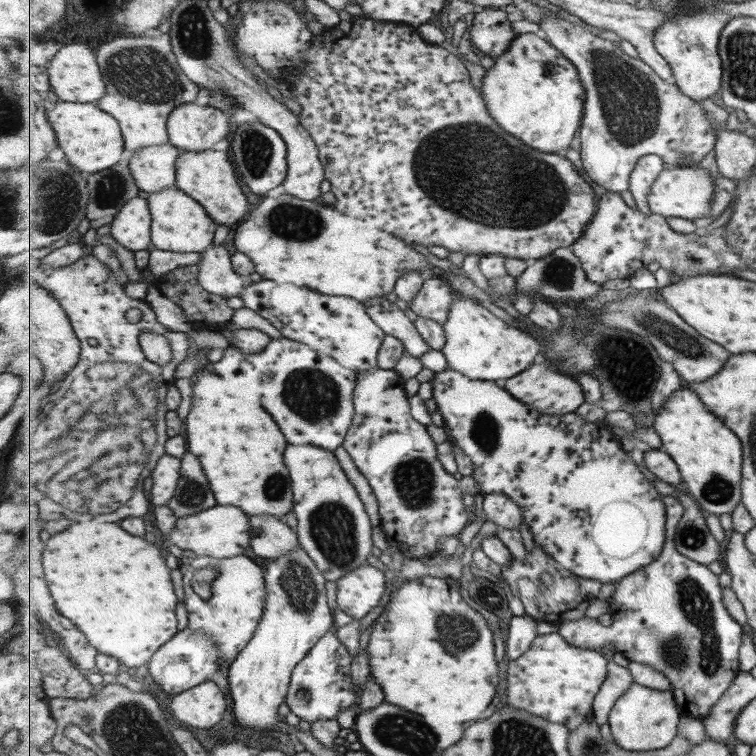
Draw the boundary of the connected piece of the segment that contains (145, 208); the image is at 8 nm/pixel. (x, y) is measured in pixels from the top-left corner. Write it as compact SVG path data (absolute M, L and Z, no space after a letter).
M143 198L129 200L110 227L109 234L123 247L131 251L147 250L149 244L153 244L153 215L149 201Z

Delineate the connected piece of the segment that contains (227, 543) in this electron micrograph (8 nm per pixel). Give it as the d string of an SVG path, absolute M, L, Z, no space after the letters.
M217 505L199 514L178 518L173 532L167 536L169 543L179 546L183 551L192 550L199 556L214 556L215 558L231 558L234 556L252 554L250 543L250 520L241 508L227 505Z

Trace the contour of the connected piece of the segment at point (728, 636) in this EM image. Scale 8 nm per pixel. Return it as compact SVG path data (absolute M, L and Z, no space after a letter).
M674 494L663 497L667 507L666 541L662 555L650 565L622 578L616 585L614 594L609 599L613 622L602 626L597 619L581 617L580 619L564 621L559 626L559 634L567 642L576 647L599 650L600 646L611 644L617 652L629 661L642 662L651 665L667 676L672 684L672 692L679 710L683 716L702 721L711 714L713 706L723 698L723 694L731 688L739 671L739 648L743 644L746 626L741 626L723 604L723 588L719 575L707 568L707 565L691 560L681 554L675 544L676 528L680 518L683 518L685 507Z

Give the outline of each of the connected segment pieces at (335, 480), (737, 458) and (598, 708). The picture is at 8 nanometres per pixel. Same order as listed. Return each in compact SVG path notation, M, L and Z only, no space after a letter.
M288 444L285 459L293 481L294 514L298 521L296 531L300 546L331 582L337 582L356 568L365 566L373 552L372 520L335 452L312 444Z
M689 384L671 395L658 413L654 429L660 434L662 450L670 454L680 468L682 481L707 514L732 514L742 502L742 439L702 401Z
M610 658L608 664L608 678L603 682L599 694L593 701L595 718L594 721L601 724L607 724L611 710L615 708L617 700L627 694L627 690L635 686L633 675L627 667L619 666Z

